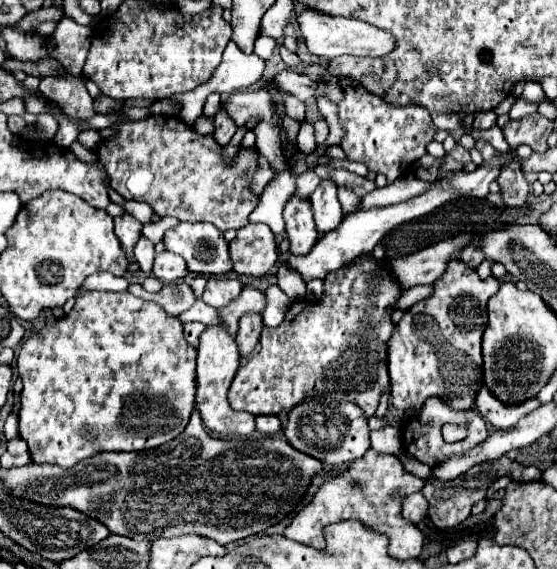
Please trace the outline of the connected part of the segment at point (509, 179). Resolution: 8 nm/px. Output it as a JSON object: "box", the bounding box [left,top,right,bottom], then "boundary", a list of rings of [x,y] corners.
{"box":[497,161,529,207],"boundary":[[[509,161],[501,167],[501,173],[497,179],[500,194],[507,207],[523,207],[529,195],[529,185],[525,181],[525,175],[517,161]]]}

